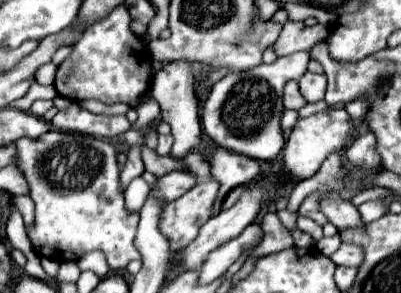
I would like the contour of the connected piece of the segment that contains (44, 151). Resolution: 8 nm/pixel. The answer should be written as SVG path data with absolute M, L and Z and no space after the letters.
M48 131L38 139L18 139L16 147L16 165L26 175L30 183L30 197L36 203L36 219L34 227L28 231L28 237L38 255L58 261L60 253L60 261L78 261L90 251L102 251L112 271L124 269L132 259L140 259L140 253L134 247L140 215L126 209L124 191L120 185L120 167L116 161L116 151L110 143L104 139L92 139L88 135Z

